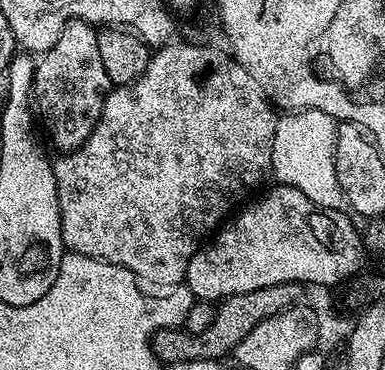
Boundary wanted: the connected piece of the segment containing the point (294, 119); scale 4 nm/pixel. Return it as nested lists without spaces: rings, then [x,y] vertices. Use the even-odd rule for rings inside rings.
[[[316,109],[283,114],[276,125],[276,137],[272,141],[272,175],[281,186],[300,189],[300,193],[304,193],[304,197],[308,197],[308,201],[317,207],[344,213],[344,217],[348,217],[354,227],[362,229],[367,219],[352,209],[348,197],[344,197],[344,189],[340,189],[340,181],[336,181],[338,125],[339,120]]]

